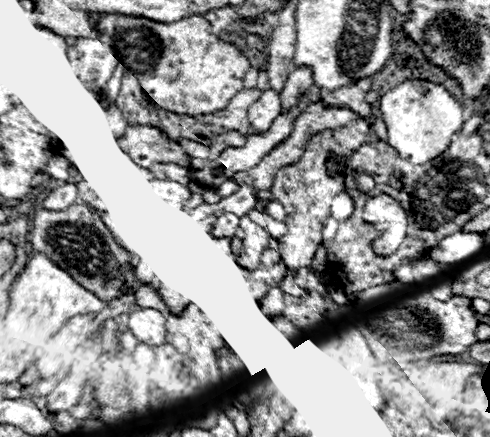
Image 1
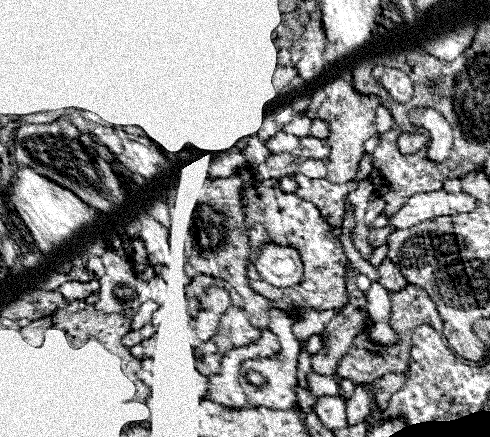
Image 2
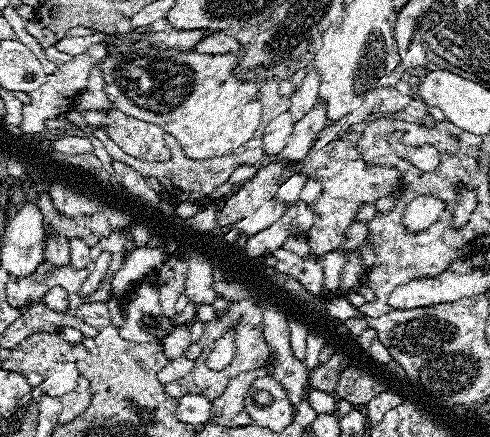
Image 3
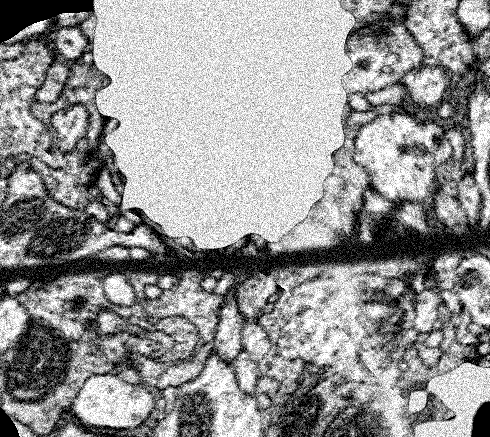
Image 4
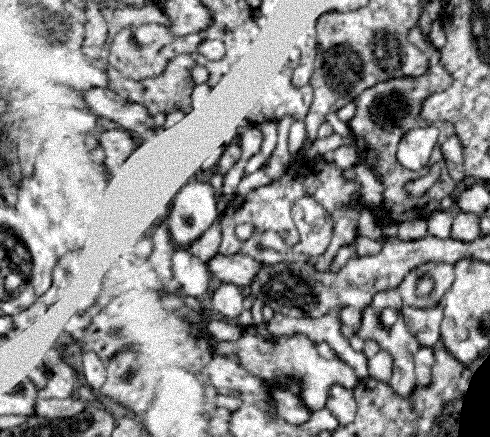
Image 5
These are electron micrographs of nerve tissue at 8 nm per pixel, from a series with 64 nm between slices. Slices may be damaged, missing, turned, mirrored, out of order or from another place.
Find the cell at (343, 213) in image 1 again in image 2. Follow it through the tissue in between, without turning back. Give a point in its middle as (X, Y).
(384, 120)

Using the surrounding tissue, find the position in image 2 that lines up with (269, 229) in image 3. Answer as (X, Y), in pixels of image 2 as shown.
(287, 154)

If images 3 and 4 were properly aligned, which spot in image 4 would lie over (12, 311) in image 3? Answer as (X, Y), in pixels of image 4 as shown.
(410, 30)

